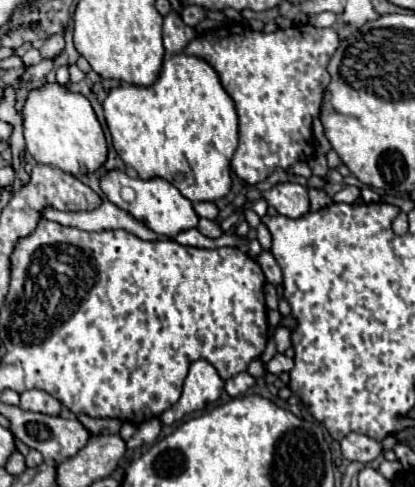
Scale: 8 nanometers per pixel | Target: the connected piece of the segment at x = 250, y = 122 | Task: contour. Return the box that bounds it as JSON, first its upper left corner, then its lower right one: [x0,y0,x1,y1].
[186,24,340,186]

